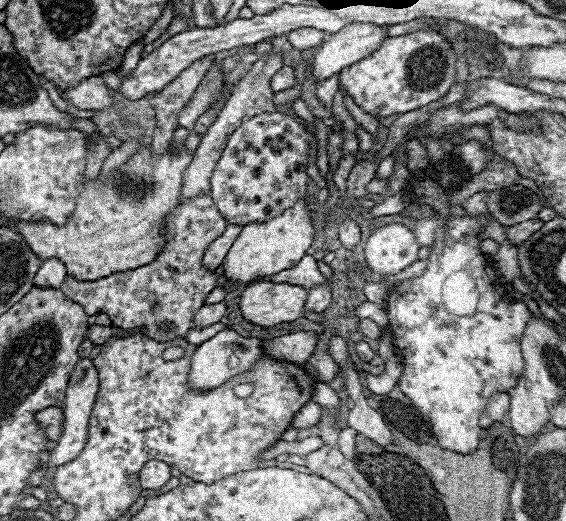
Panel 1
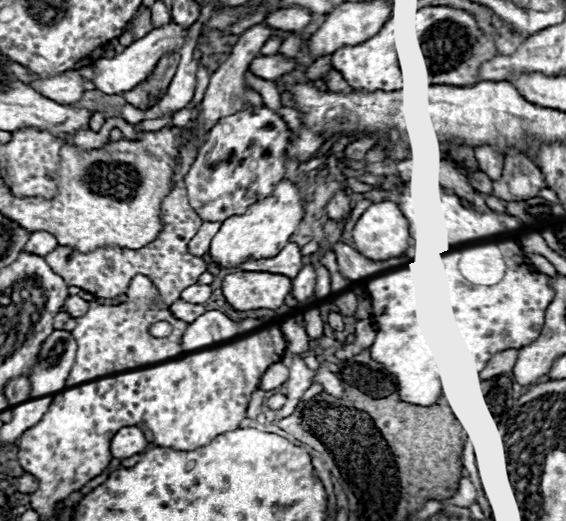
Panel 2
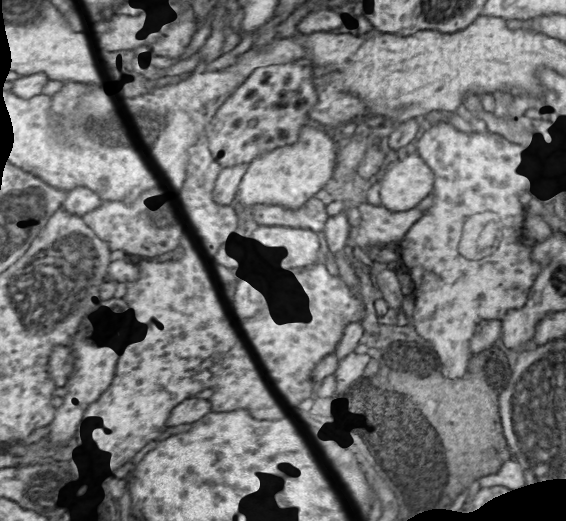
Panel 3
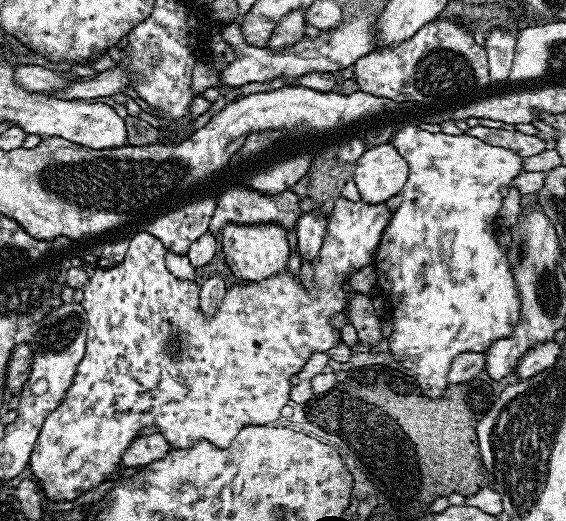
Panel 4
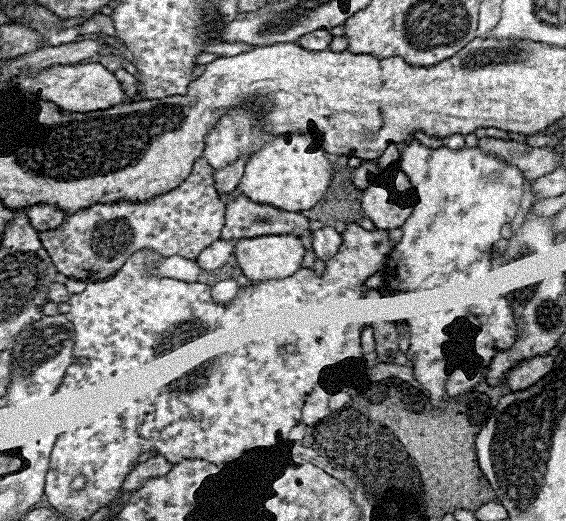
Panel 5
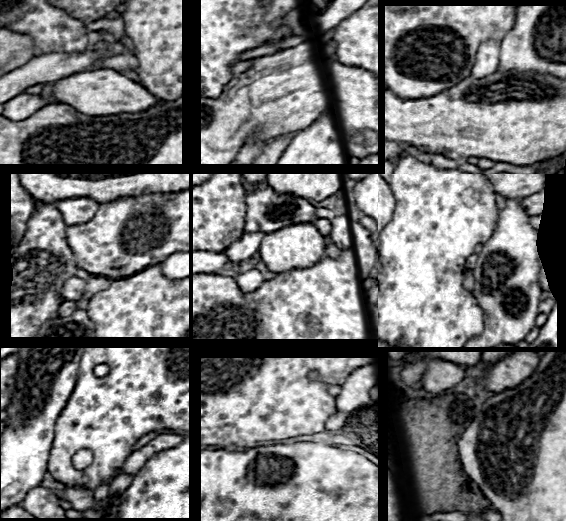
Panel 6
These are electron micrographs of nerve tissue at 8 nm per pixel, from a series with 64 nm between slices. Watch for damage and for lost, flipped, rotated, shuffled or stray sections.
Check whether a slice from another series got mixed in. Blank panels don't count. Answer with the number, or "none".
none

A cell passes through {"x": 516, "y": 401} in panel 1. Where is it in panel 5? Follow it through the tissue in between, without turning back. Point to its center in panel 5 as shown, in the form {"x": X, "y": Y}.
{"x": 539, "y": 299}

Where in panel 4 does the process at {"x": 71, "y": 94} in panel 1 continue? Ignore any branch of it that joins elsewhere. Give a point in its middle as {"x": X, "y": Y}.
{"x": 34, "y": 79}

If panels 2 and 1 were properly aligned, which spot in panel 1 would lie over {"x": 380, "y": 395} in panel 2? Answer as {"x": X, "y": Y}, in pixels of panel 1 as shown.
{"x": 422, "y": 436}

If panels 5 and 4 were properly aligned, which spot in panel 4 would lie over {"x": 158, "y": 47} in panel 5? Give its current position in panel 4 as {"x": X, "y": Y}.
{"x": 163, "y": 90}

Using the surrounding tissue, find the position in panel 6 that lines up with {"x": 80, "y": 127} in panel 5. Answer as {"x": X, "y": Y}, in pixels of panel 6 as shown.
{"x": 93, "y": 128}

